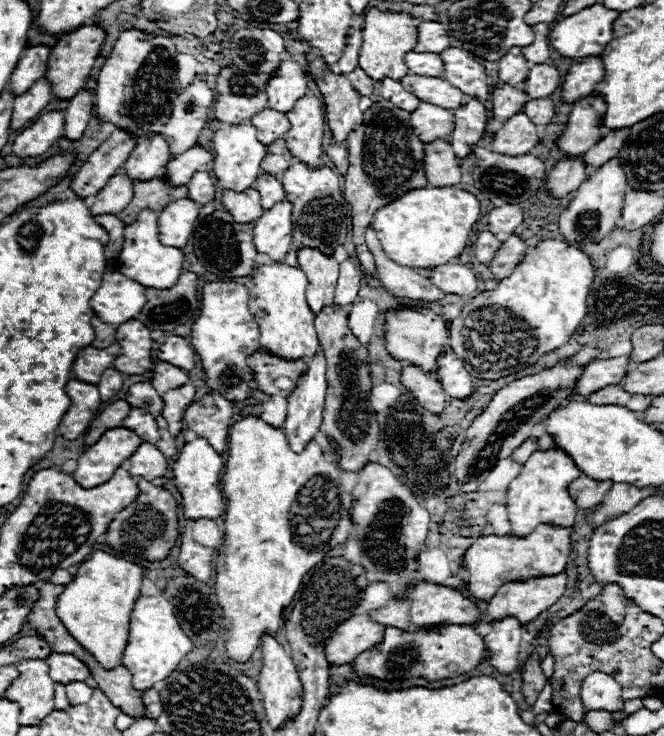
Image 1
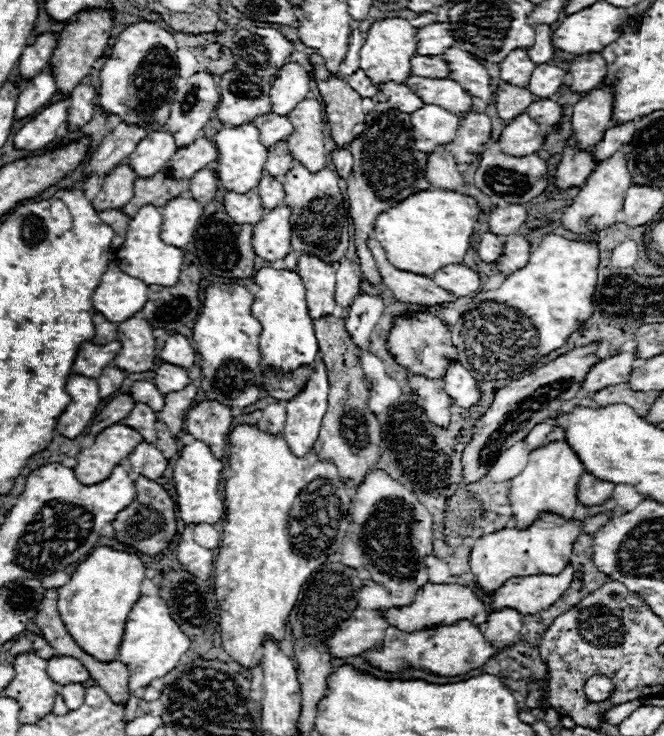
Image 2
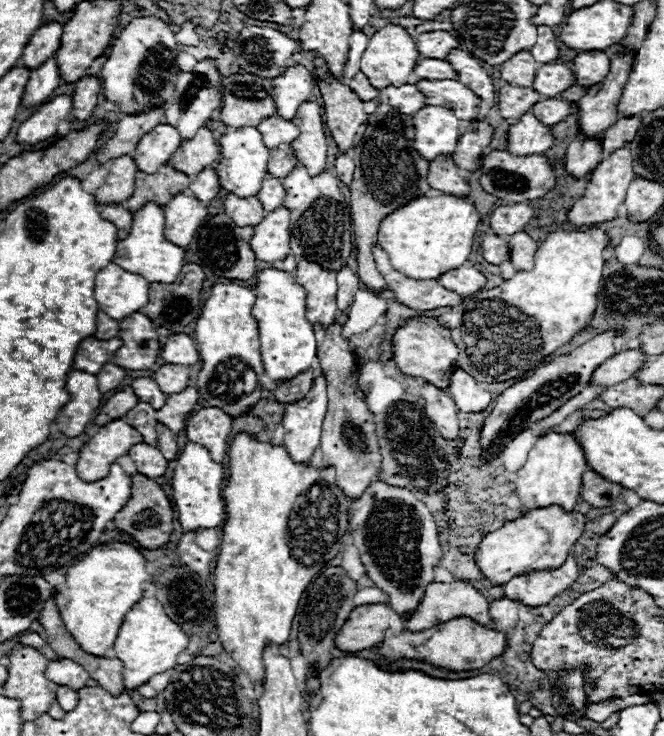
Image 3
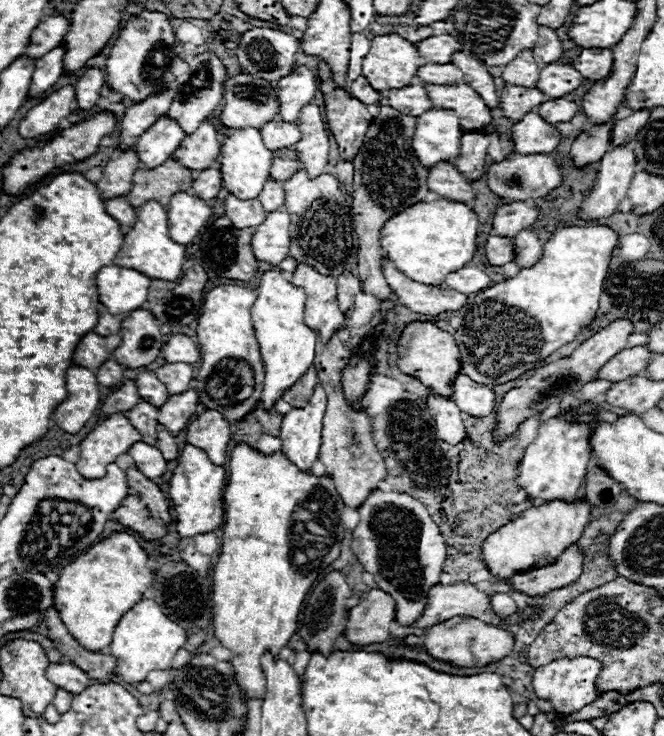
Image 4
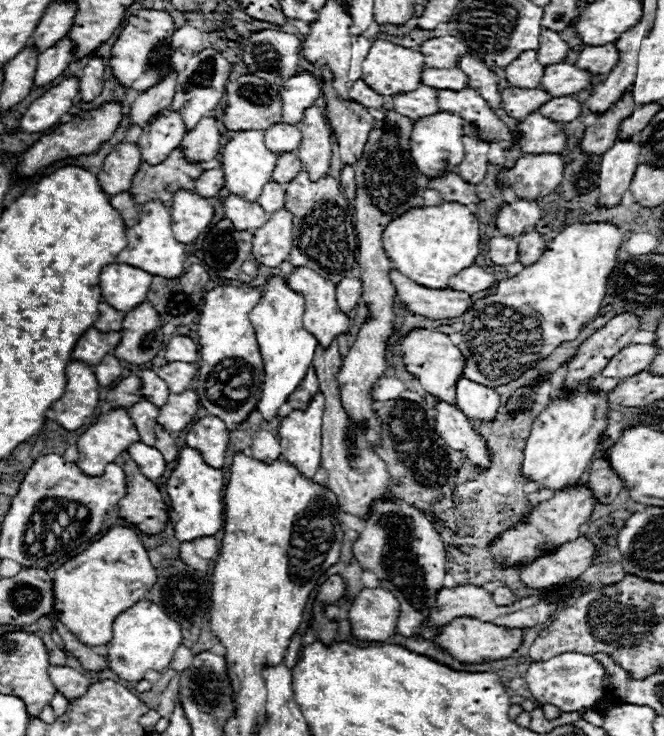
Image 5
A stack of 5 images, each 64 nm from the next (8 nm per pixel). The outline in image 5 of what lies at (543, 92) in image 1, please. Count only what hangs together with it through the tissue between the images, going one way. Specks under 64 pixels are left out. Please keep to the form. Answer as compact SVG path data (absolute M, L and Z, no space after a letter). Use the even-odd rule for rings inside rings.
M560 62L550 64L542 76L540 88L550 92L552 96L570 96L574 92L580 92L588 88L592 82L592 74L586 70L580 70L574 64Z

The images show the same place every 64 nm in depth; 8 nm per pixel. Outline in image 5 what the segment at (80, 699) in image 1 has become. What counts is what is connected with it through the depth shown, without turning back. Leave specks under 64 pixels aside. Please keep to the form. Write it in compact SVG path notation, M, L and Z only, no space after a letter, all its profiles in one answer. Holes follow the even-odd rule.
M56 692L56 696L52 698L52 702L50 702L50 706L52 706L52 710L54 710L54 716L58 718L58 716L62 716L64 712L66 712L66 708L68 708L68 700L66 700L66 696L62 696L60 692Z

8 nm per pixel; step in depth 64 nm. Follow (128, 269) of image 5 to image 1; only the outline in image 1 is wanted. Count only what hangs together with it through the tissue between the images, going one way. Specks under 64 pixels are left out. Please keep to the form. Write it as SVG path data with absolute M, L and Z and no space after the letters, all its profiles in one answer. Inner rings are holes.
M108 270L102 276L102 284L92 296L92 308L106 324L124 324L140 314L146 304L146 288L118 270Z

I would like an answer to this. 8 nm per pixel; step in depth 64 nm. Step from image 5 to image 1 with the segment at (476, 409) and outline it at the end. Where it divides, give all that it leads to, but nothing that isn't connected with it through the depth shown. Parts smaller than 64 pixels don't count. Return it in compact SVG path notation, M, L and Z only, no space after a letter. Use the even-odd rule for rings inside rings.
M444 354L438 360L440 370L436 372L438 380L442 380L444 392L448 392L448 396L458 398L458 400L466 400L472 394L472 376L466 372L464 364L454 356L454 354Z

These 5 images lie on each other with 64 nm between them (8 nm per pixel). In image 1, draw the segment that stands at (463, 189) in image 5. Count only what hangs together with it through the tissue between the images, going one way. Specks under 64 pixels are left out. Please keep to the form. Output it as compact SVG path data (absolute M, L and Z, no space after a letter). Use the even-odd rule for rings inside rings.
M436 140L424 146L424 172L432 186L458 186L460 184L460 166L452 152L450 142Z

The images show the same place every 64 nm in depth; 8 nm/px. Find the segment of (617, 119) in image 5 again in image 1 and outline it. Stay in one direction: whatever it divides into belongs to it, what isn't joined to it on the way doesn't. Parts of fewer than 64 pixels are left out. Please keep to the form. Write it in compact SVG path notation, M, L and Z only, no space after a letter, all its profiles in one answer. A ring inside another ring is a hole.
M564 158L548 172L546 186L554 196L566 196L570 192L576 192L588 176L590 170L582 158Z

